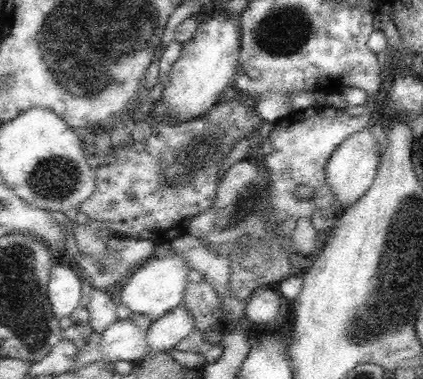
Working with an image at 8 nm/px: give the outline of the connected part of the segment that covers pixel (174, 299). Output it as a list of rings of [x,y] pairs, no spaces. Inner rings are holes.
[[[170,249],[168,255],[154,257],[152,261],[142,263],[134,275],[126,278],[126,283],[121,290],[121,303],[132,313],[145,315],[154,322],[167,311],[180,305],[188,283],[186,279],[188,271],[189,267],[186,262],[174,252],[174,249]]]

